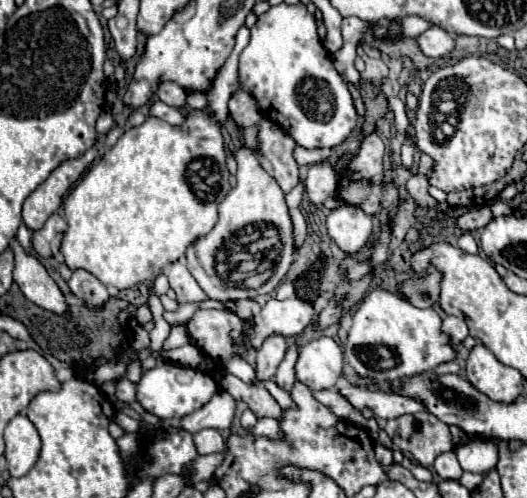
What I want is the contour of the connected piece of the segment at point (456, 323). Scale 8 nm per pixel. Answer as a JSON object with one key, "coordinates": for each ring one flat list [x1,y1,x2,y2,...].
{"coordinates":[[448,315,448,317,442,321,442,331,450,335,450,339,452,339,454,345,462,343,464,337,468,335,468,327,466,327,464,319,460,319,460,317,452,317,452,315]]}

